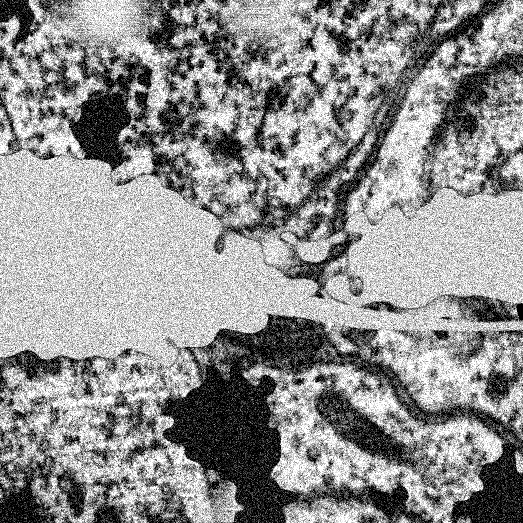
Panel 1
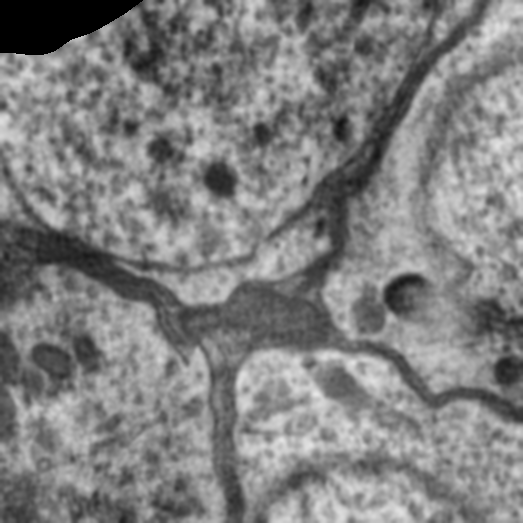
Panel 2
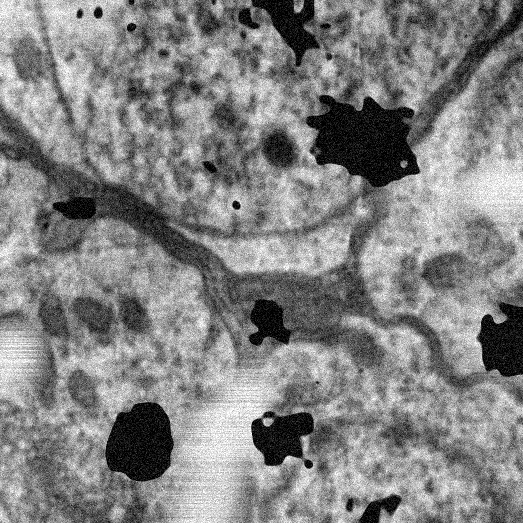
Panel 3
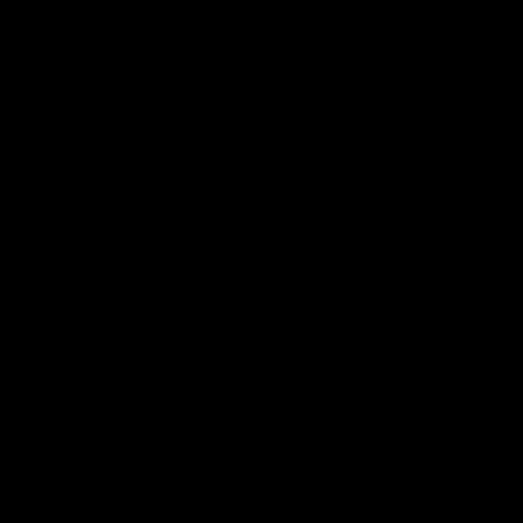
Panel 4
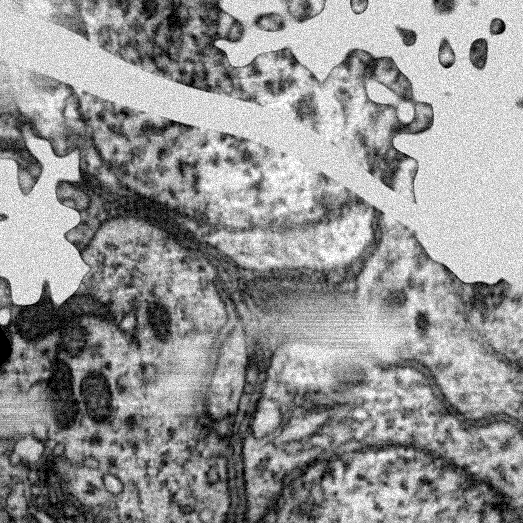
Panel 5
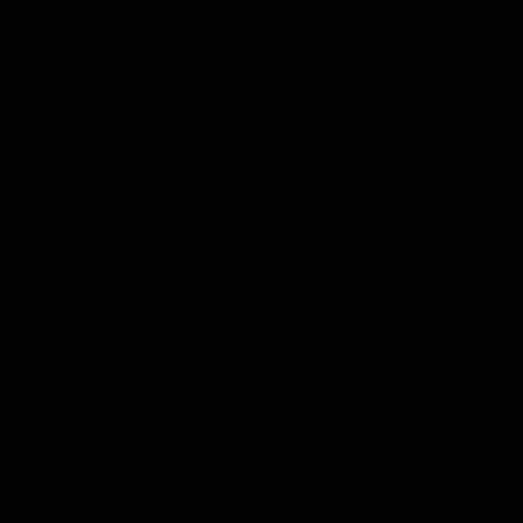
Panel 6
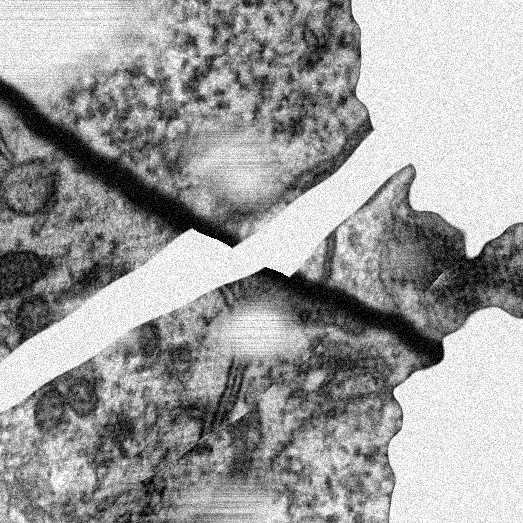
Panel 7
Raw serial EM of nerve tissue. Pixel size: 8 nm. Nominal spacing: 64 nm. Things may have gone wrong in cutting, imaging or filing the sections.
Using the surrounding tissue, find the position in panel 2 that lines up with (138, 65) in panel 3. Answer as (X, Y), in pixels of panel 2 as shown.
(71, 108)

